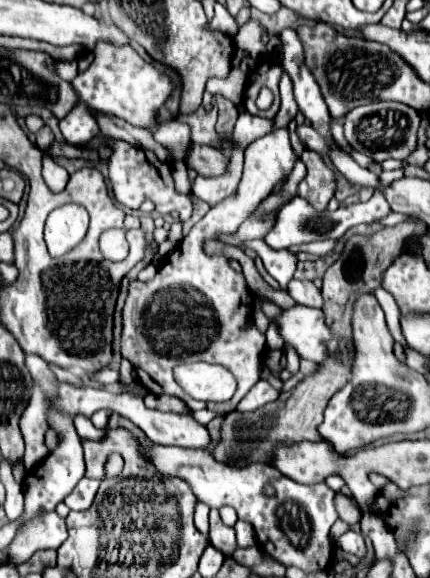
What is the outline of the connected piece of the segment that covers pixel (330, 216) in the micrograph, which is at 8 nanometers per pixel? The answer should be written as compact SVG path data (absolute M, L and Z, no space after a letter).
M396 169L392 171L384 170L380 175L381 185L375 190L374 195L370 201L366 203L356 203L350 207L340 207L336 211L316 211L308 201L304 201L302 197L294 197L292 201L288 201L280 213L278 213L278 221L274 225L274 231L270 231L266 235L266 245L272 249L288 249L294 245L304 245L310 241L318 241L318 239L340 239L346 235L346 231L354 225L360 223L374 223L384 219L390 213L390 205L384 199L383 190L392 181L404 177L404 169Z

